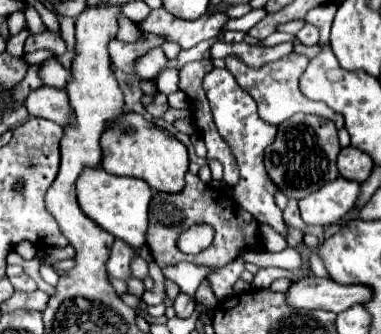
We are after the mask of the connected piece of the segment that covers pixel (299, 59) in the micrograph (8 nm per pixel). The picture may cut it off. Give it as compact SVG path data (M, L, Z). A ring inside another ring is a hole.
M290 52L288 56L284 56L276 62L268 62L268 66L260 66L260 68L244 66L244 62L240 62L240 58L226 58L226 68L232 72L236 82L258 102L258 114L264 122L278 126L284 120L288 120L290 116L294 116L296 112L304 112L304 114L316 114L316 116L328 118L338 128L344 128L344 118L340 118L340 114L336 114L332 108L324 106L324 102L314 102L314 100L304 98L304 94L300 94L298 80L300 80L302 72L306 70L308 62L310 62L308 56Z

